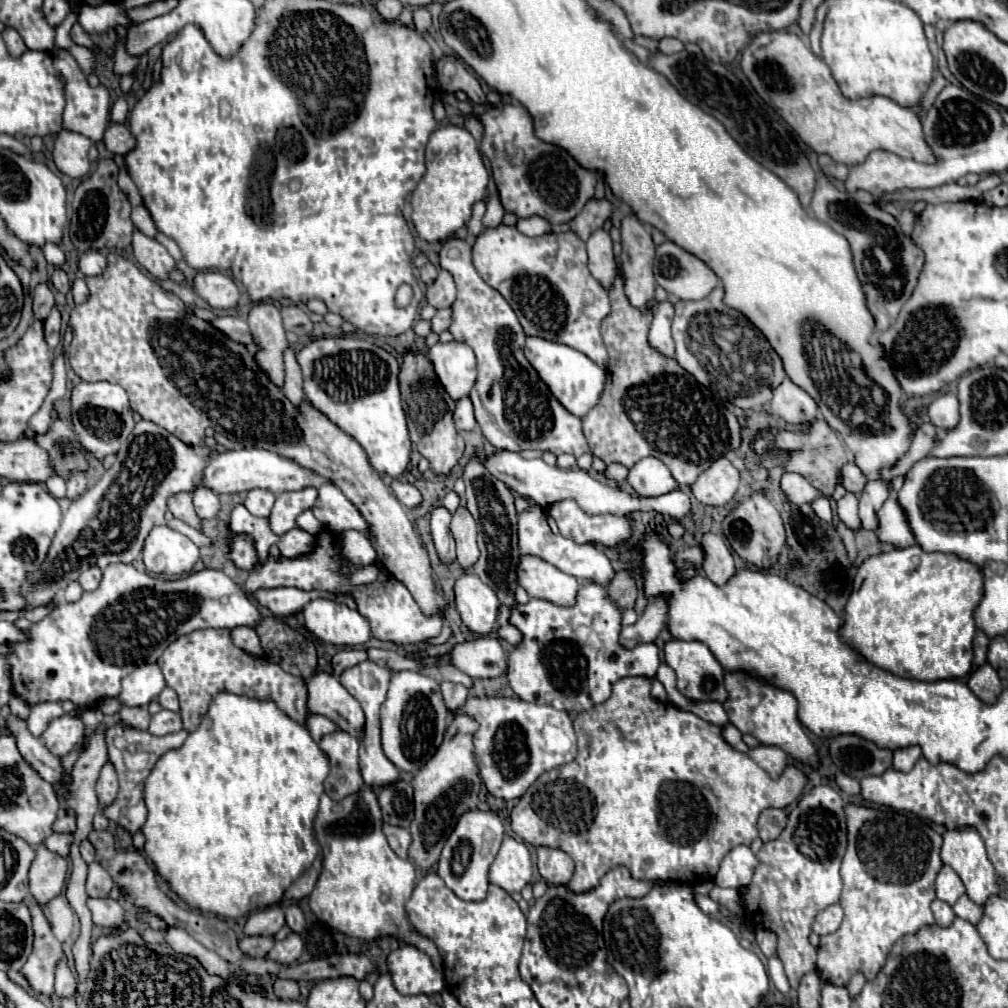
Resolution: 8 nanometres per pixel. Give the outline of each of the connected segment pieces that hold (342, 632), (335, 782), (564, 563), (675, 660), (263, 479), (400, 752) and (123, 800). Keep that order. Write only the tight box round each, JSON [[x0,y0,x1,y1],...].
[[304,598,370,646],[320,730,362,800],[518,502,614,586],[664,640,728,702],[200,448,312,494],[382,672,448,772],[102,724,188,834]]

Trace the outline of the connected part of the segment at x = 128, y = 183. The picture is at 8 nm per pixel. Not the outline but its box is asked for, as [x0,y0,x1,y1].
[118,168,142,206]

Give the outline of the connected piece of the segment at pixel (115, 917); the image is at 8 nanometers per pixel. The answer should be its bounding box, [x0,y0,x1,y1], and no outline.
[88,898,124,928]

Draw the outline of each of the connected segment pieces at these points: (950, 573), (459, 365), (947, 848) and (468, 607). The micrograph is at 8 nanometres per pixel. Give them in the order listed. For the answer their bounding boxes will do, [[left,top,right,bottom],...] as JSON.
[[840,544,982,682],[428,342,476,400],[940,828,998,906],[454,572,500,636]]

